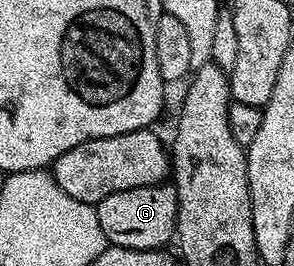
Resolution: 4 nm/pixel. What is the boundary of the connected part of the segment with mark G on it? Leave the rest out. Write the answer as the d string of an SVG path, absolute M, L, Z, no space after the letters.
M169 183L115 191L107 195L107 199L98 201L95 208L99 227L103 227L109 245L128 249L165 249L177 232L177 192Z

